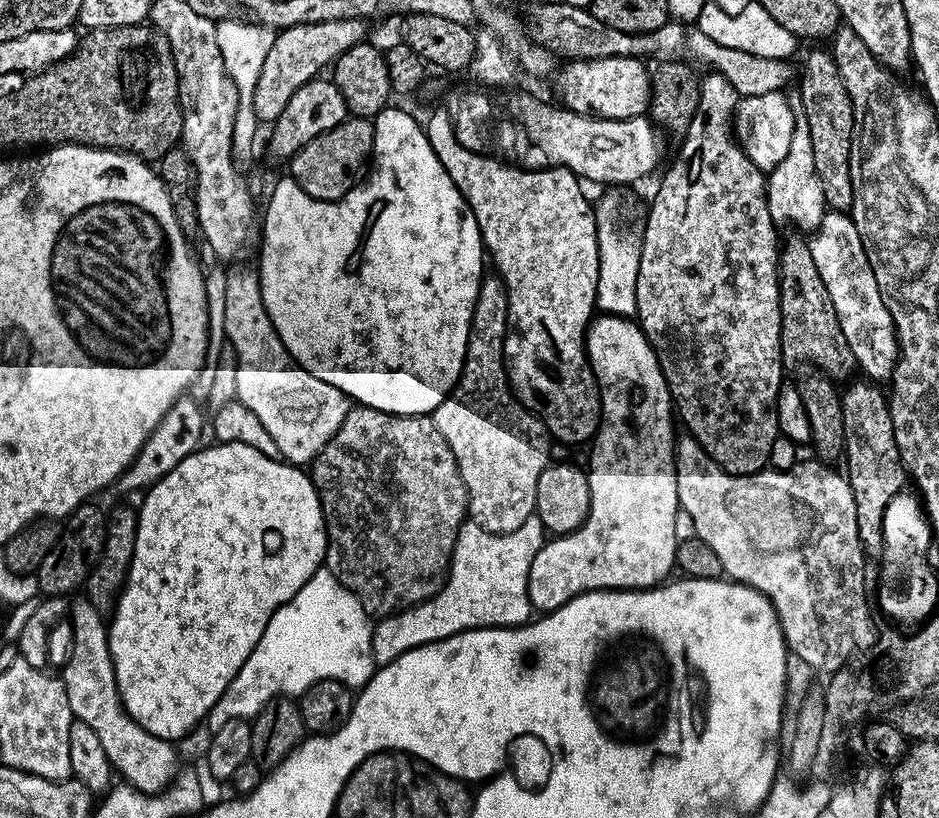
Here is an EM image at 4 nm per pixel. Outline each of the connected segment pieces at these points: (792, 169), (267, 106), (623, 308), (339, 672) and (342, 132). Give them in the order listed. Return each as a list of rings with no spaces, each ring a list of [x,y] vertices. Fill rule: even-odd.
[[[803,114],[797,115],[794,122],[794,134],[790,138],[790,150],[782,162],[778,162],[775,168],[767,173],[768,209],[772,215],[772,221],[778,226],[793,224],[793,229],[814,230],[822,222],[826,211],[824,205],[824,184],[822,173],[816,169],[814,162],[814,146],[810,138],[810,126]]]
[[[343,20],[342,22],[314,22],[313,24],[303,24],[302,26],[292,26],[281,28],[272,37],[272,45],[266,54],[266,62],[262,62],[262,74],[258,74],[258,86],[254,86],[254,114],[261,124],[273,125],[276,123],[278,114],[286,110],[286,102],[294,98],[294,90],[306,86],[311,80],[317,79],[320,72],[336,63],[336,59],[346,50],[350,50],[355,44],[361,43],[365,39],[365,21]]]
[[[604,196],[595,201],[596,237],[600,269],[596,287],[596,308],[610,316],[632,318],[636,315],[636,283],[638,282],[638,262],[640,261],[639,239],[624,232],[620,225],[620,204],[612,196]]]
[[[321,566],[285,604],[270,618],[258,646],[246,658],[230,686],[220,695],[220,701],[212,707],[206,717],[206,724],[212,730],[223,727],[228,720],[251,721],[273,698],[296,698],[310,686],[323,680],[337,680],[347,688],[359,690],[368,683],[374,671],[372,658],[372,630],[374,624],[369,613],[364,611],[361,597],[355,596],[342,586],[327,566]]]
[[[349,118],[344,123],[310,138],[302,150],[298,150],[287,161],[290,179],[310,198],[315,200],[340,200],[348,191],[361,183],[372,159],[374,146],[374,123],[368,118]]]

